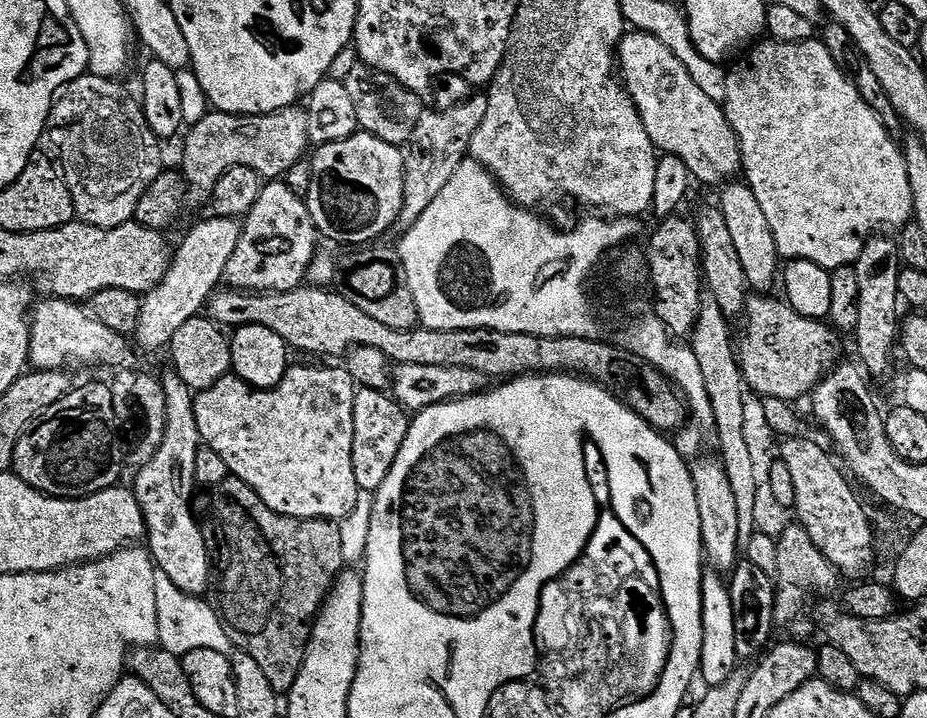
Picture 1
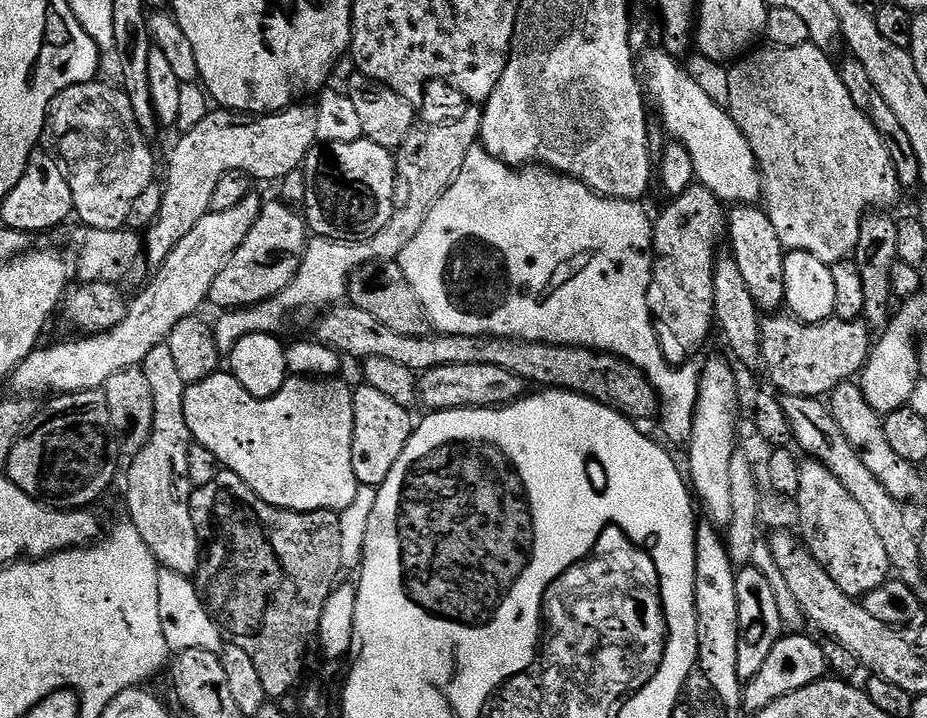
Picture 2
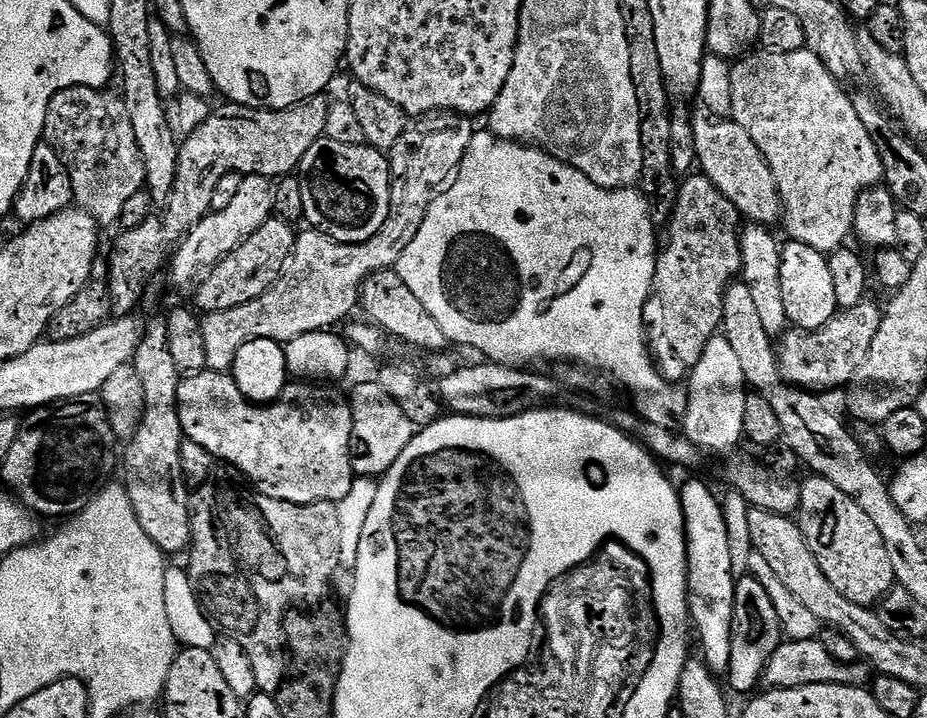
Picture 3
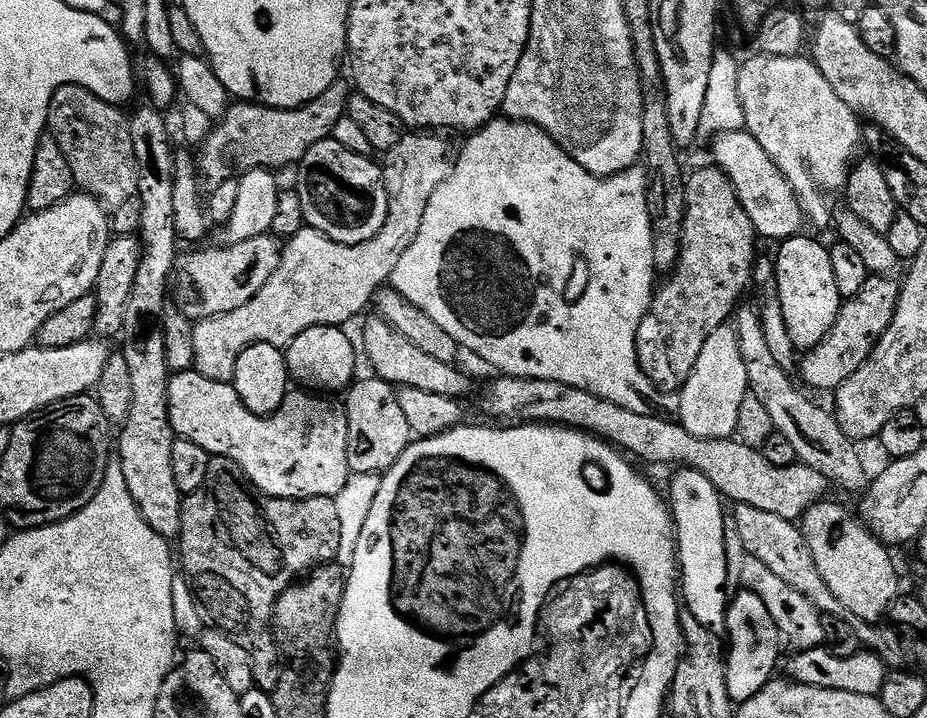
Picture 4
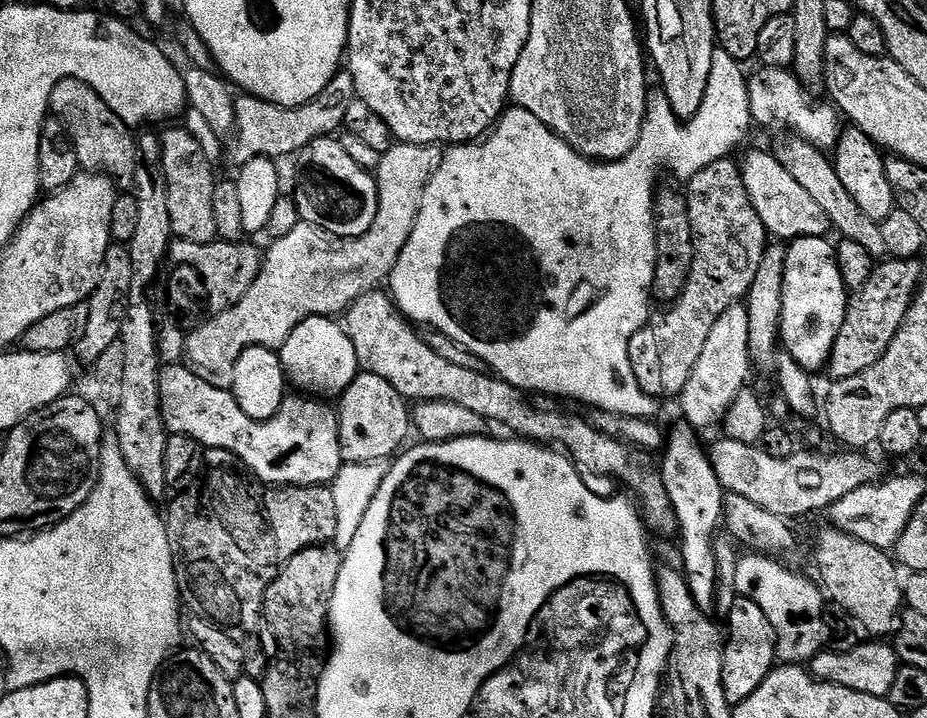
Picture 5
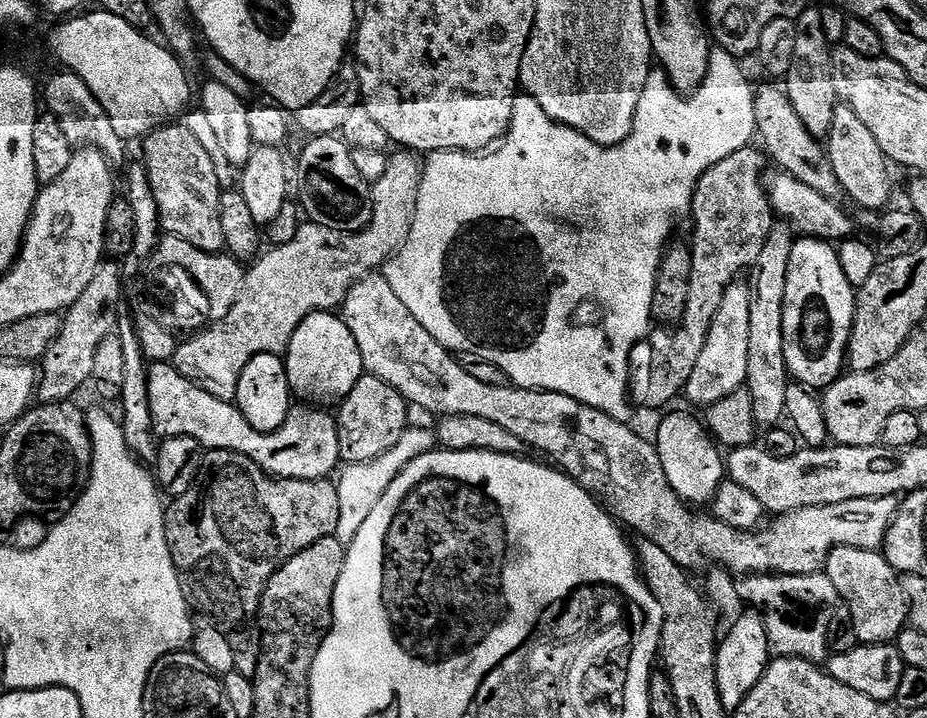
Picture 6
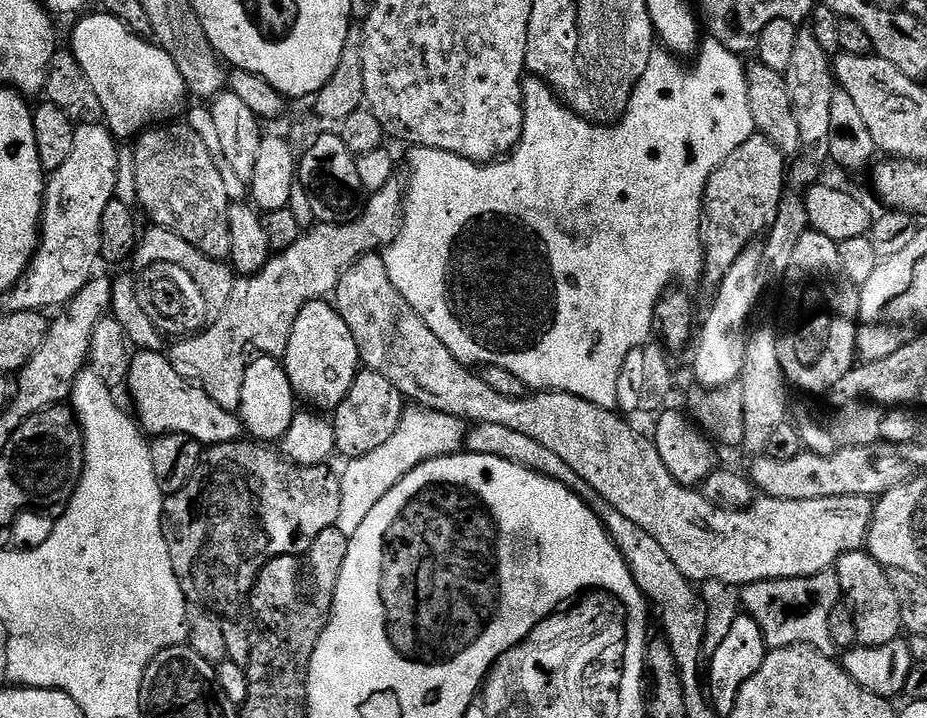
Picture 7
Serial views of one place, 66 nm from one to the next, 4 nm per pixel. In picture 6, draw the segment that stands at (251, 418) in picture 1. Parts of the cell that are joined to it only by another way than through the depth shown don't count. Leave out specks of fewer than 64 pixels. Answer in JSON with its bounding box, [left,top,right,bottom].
[148,362,341,480]

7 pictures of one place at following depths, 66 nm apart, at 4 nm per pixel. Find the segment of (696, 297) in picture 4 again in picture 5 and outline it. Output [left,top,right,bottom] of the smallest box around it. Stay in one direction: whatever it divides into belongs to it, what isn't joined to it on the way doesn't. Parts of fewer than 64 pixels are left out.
[635,158,770,396]

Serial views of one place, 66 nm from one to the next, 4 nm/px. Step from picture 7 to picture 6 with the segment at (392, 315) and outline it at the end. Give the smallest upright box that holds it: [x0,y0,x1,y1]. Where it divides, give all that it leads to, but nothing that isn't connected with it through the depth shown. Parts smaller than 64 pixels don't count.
[342,274,898,577]

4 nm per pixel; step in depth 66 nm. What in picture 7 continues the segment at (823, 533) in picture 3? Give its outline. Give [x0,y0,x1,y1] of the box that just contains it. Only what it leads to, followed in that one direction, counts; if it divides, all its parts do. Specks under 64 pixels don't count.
[834,550,904,648]

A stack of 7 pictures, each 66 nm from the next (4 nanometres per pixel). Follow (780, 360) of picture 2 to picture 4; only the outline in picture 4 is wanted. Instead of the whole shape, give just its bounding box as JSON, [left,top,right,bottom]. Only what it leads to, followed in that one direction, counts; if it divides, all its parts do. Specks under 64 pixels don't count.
[798,275,901,393]

